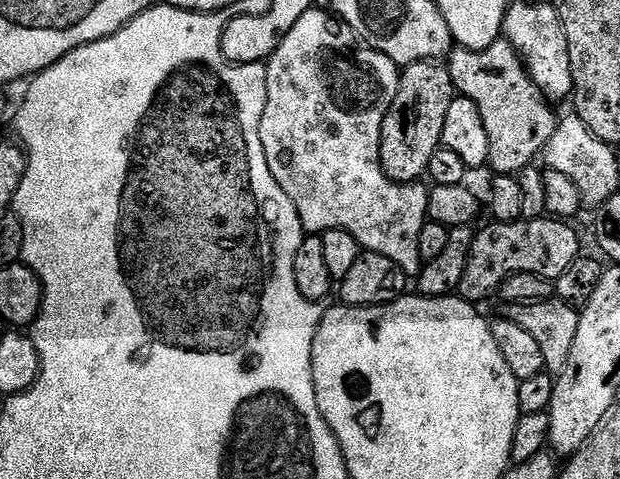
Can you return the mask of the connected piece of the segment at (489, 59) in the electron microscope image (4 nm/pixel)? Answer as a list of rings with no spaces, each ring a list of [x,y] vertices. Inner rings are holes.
[[[500,39],[495,41],[488,49],[482,49],[481,51],[473,51],[472,49],[460,49],[458,47],[452,48],[449,54],[449,68],[451,70],[451,78],[455,84],[456,94],[473,99],[473,103],[477,103],[477,111],[481,111],[481,123],[485,123],[485,135],[489,135],[489,159],[487,165],[490,172],[495,175],[518,175],[523,172],[532,164],[531,161],[534,157],[538,158],[543,152],[543,148],[549,143],[549,139],[553,139],[553,131],[557,124],[557,116],[550,104],[539,93],[539,88],[533,83],[533,79],[527,74],[527,68],[523,66],[523,60],[516,53],[515,49],[506,39]]]

